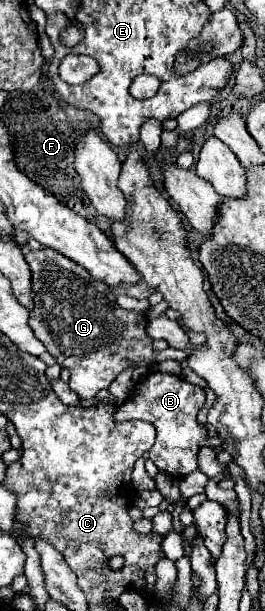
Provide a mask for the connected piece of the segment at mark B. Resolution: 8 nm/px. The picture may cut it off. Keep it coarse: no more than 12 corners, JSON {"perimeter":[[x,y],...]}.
{"perimeter":[[146,374],[116,420],[156,426],[150,460],[168,476],[198,468],[204,388]]}

